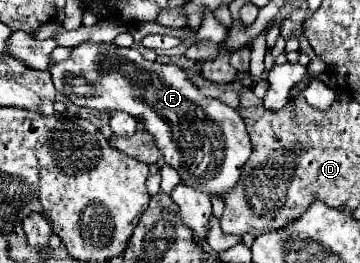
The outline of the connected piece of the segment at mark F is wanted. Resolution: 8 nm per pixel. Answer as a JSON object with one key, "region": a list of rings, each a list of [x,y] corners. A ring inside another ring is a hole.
{"region":[[[81,43],[73,47],[69,59],[53,63],[49,67],[55,89],[69,97],[79,107],[89,107],[97,111],[125,111],[135,119],[145,123],[145,129],[153,135],[157,147],[161,149],[165,161],[181,173],[181,181],[207,193],[225,195],[239,179],[241,167],[251,155],[251,137],[245,129],[243,119],[237,109],[223,105],[215,97],[201,95],[189,81],[187,73],[175,65],[161,65],[143,59],[135,47],[117,47],[115,43]]]}

